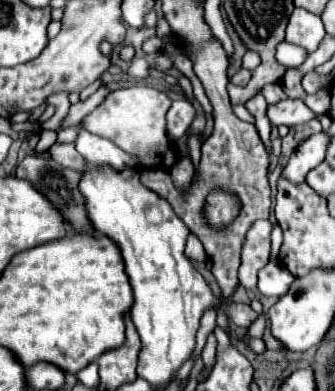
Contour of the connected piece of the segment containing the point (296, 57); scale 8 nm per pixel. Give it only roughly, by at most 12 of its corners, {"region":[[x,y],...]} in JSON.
{"region":[[280,42],[275,57],[284,66],[297,67],[306,60],[288,42]]}

